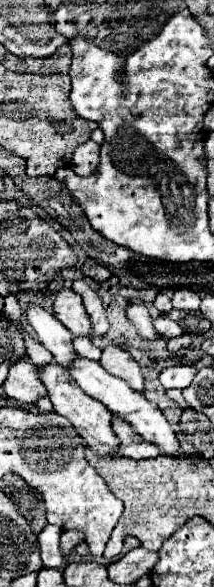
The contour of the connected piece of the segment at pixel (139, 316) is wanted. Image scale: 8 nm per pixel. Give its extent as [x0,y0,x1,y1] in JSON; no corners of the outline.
[127,304,159,340]

